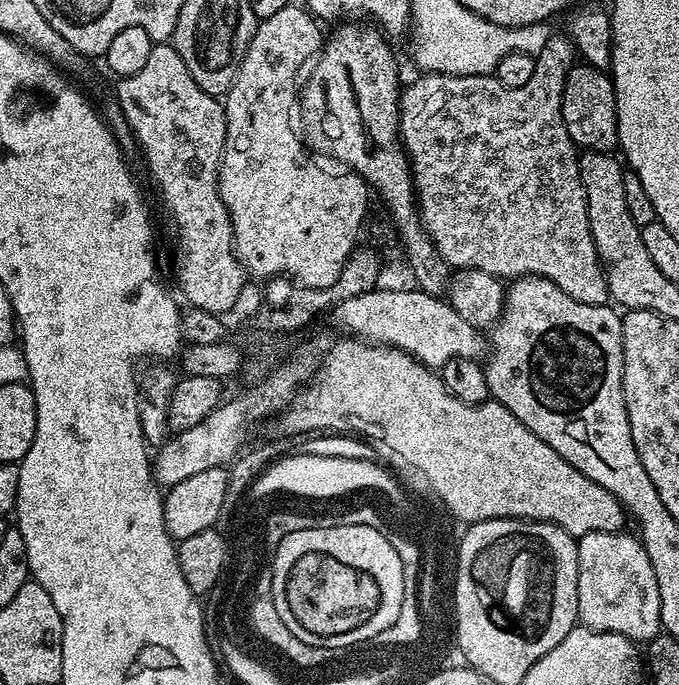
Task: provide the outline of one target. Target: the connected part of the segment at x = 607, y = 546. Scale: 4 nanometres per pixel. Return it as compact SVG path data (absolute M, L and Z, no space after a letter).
M596 531L577 539L579 621L595 632L613 632L633 642L647 642L662 632L658 582L643 544L635 535L626 533Z

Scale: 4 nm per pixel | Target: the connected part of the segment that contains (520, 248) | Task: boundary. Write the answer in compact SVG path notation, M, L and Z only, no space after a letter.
M554 34L546 42L546 46L542 46L542 50L536 55L536 65L534 66L534 74L526 81L526 86L518 86L511 88L510 86L502 86L502 82L498 82L495 75L486 76L443 76L437 72L417 75L417 80L412 85L405 87L400 94L400 142L404 146L405 152L408 153L408 159L412 165L412 178L414 187L418 197L418 207L420 210L420 219L424 221L424 229L430 234L430 238L434 242L434 246L438 250L438 254L442 254L442 258L448 263L449 269L467 270L473 268L479 272L485 272L497 278L519 278L522 276L541 276L550 282L554 282L554 286L558 286L558 290L562 290L566 294L570 294L570 298L574 298L578 302L586 302L587 304L608 304L610 297L608 294L608 279L604 277L604 270L600 267L600 259L596 253L594 246L594 238L590 234L590 218L588 217L588 207L586 206L586 190L582 186L582 178L580 177L580 157L578 149L572 143L570 134L566 130L566 122L562 122L562 90L566 86L566 74L570 74L572 65L577 63L578 53L571 42L571 39L564 34Z

